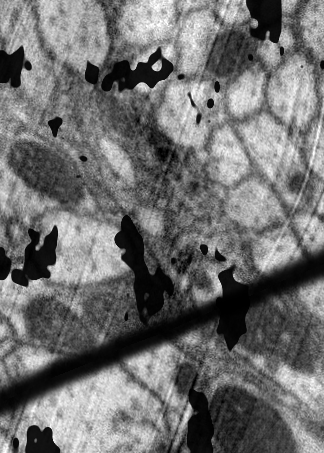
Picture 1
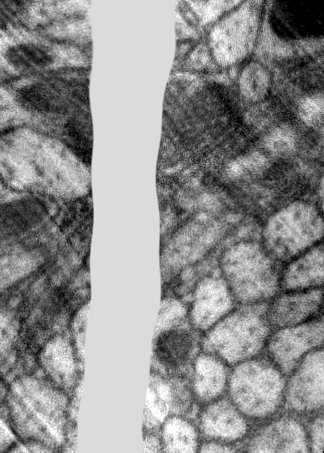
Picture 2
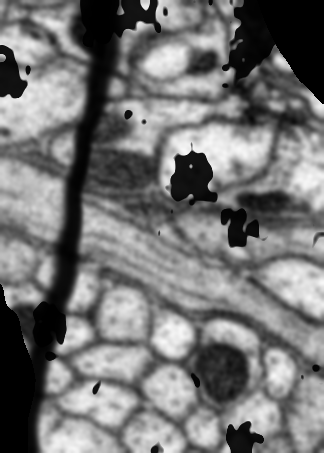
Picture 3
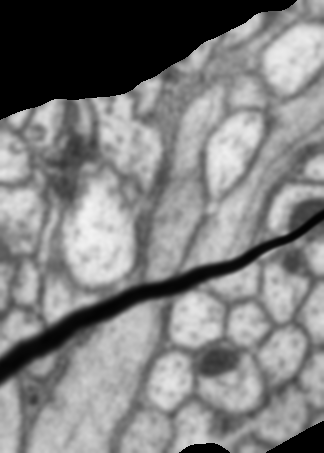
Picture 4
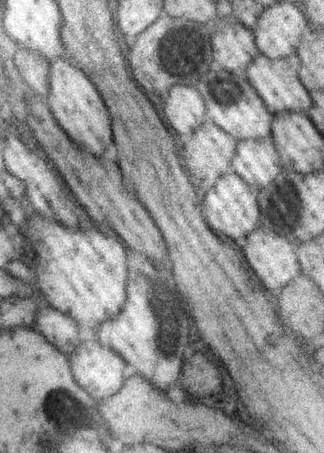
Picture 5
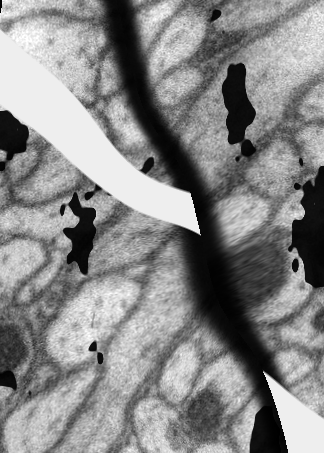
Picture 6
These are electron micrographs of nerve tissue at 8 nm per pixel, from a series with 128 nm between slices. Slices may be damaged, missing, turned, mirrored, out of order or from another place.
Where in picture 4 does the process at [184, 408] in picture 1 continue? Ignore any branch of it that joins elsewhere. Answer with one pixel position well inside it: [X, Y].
[19, 334]

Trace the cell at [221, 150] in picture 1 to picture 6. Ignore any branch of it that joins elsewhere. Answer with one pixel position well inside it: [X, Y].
[178, 372]

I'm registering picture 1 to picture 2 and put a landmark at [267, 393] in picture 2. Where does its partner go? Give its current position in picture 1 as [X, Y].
[299, 74]

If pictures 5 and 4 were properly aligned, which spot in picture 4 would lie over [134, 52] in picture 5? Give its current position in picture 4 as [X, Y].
[297, 183]

